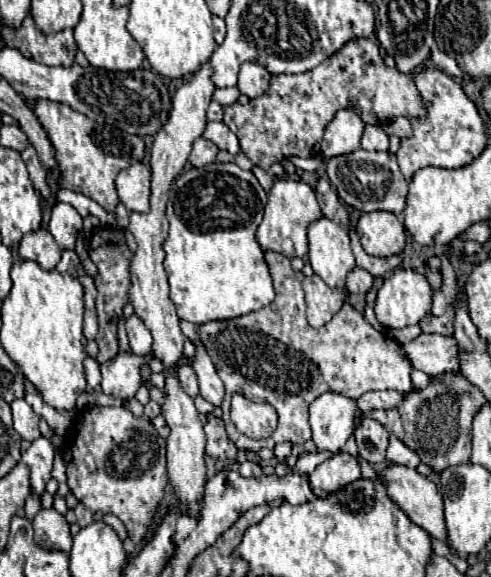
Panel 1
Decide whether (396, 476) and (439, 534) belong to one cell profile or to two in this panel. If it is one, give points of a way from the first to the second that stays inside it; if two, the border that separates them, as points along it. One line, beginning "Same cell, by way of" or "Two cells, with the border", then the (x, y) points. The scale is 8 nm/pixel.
Same cell, by way of (422, 502)

